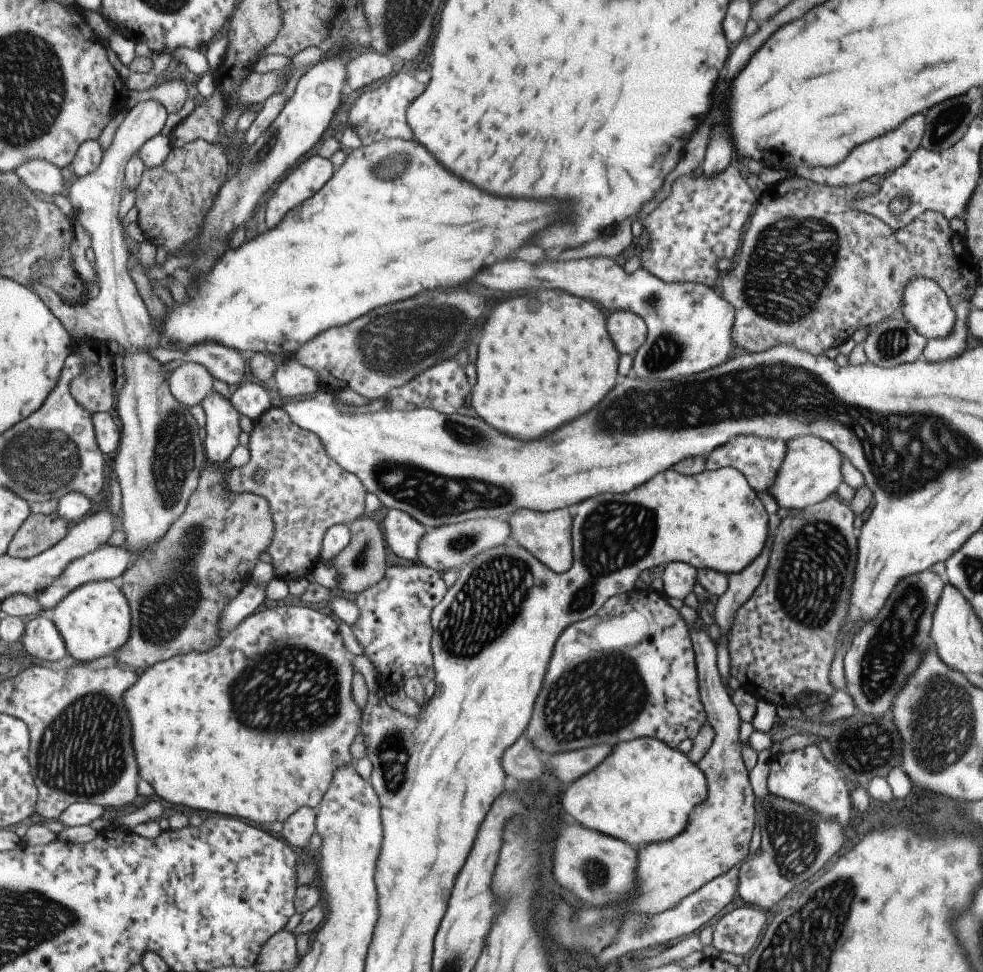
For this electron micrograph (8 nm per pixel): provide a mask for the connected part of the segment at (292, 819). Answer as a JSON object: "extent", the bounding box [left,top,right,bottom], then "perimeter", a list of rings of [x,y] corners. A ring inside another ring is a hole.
{"extent":[280,806,316,848],"perimeter":[[[301,806],[291,813],[282,823],[280,831],[283,841],[295,848],[303,848],[315,832],[316,811],[309,806]]]}

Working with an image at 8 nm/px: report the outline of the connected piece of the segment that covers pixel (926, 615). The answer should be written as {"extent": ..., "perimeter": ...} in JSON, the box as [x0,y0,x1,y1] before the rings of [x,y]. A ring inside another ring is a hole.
{"extent":[843,570,943,717],"perimeter":[[[928,570],[901,578],[887,596],[883,608],[852,636],[849,650],[843,657],[843,677],[856,712],[876,717],[885,714],[899,688],[919,666],[923,654],[933,648],[931,614],[943,584],[937,574]]]}

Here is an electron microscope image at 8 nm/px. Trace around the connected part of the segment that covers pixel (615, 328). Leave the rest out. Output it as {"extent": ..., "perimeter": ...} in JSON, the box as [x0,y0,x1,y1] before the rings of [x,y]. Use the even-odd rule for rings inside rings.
{"extent":[605,310,645,355],"perimeter":[[[615,310],[605,322],[609,340],[620,355],[635,352],[645,340],[645,322],[632,312]]]}

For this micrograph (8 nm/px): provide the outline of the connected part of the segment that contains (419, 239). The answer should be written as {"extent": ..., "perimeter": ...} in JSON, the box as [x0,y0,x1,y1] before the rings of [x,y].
{"extent":[153,139,553,364],"perimeter":[[[381,139],[368,145],[360,145],[355,149],[348,149],[345,161],[334,169],[331,178],[313,196],[288,210],[275,228],[267,229],[263,234],[257,233],[251,240],[244,241],[235,250],[227,249],[225,254],[221,254],[215,260],[215,264],[207,272],[201,272],[199,276],[193,278],[193,284],[186,288],[187,298],[183,302],[173,301],[171,306],[165,307],[159,334],[156,335],[156,338],[153,337],[154,345],[158,343],[164,345],[164,343],[171,341],[169,344],[173,344],[177,350],[187,350],[187,348],[201,344],[201,342],[215,342],[215,344],[223,344],[223,346],[237,351],[263,352],[263,354],[273,356],[275,364],[281,364],[281,362],[289,359],[289,356],[293,357],[299,346],[313,340],[317,334],[321,334],[323,330],[327,330],[331,326],[343,326],[343,324],[367,314],[369,310],[379,308],[381,305],[387,306],[405,300],[405,298],[408,299],[409,296],[415,296],[419,290],[457,286],[457,284],[469,280],[479,268],[513,254],[535,230],[539,230],[539,226],[543,226],[543,222],[547,222],[545,220],[547,210],[553,210],[553,202],[549,202],[549,206],[547,206],[547,202],[539,204],[539,202],[531,202],[531,200],[507,202],[507,198],[495,198],[495,196],[489,196],[489,194],[475,190],[469,182],[463,182],[463,180],[447,174],[443,168],[439,168],[431,154],[413,139],[405,141]]]}

